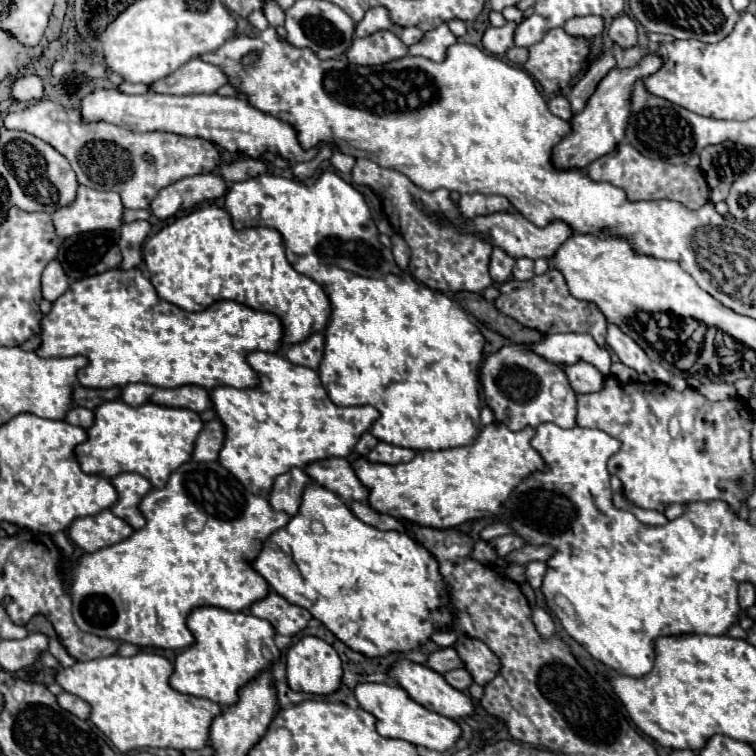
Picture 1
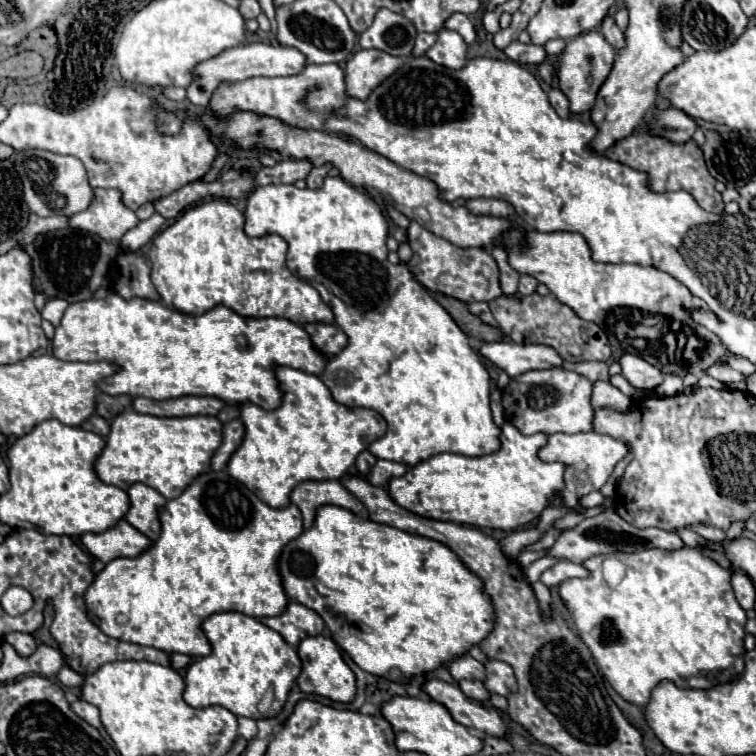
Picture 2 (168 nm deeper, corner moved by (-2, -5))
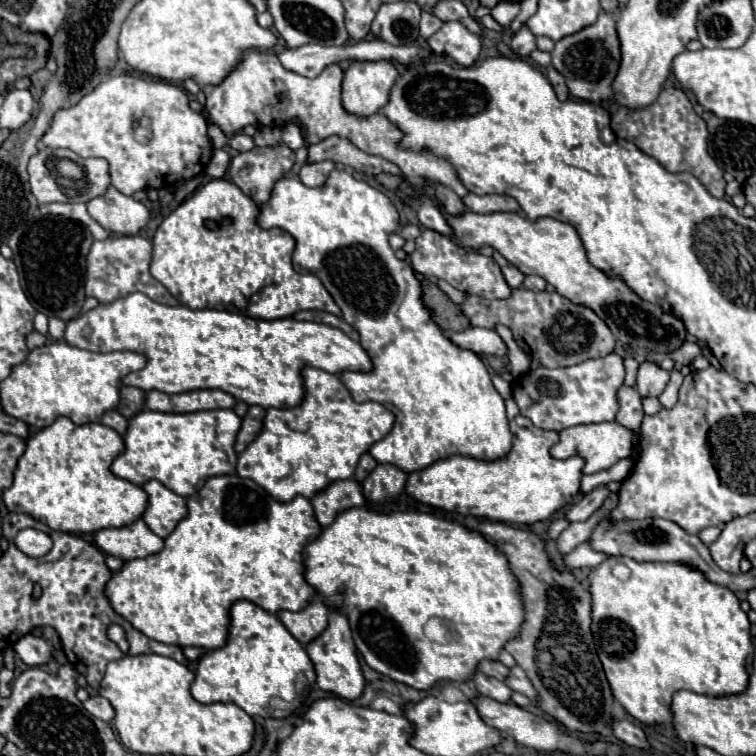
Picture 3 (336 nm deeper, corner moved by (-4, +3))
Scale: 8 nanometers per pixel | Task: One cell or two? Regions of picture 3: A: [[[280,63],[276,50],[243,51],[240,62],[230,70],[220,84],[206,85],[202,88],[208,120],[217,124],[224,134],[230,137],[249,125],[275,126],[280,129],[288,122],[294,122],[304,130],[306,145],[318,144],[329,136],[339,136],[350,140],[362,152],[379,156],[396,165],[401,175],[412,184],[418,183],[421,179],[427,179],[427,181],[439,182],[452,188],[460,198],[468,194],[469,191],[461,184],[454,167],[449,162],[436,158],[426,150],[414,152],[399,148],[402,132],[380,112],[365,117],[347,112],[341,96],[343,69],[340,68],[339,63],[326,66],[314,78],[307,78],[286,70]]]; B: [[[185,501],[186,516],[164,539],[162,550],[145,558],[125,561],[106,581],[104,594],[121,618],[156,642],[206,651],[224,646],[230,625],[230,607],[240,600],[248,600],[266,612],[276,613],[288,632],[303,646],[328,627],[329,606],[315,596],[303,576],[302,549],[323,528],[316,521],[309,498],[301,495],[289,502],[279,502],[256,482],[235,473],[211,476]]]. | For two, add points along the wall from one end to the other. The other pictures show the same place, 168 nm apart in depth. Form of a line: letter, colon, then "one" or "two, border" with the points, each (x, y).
A: one
B: two, border (314, 595), (303, 607), (296, 611), (280, 609), (277, 613)

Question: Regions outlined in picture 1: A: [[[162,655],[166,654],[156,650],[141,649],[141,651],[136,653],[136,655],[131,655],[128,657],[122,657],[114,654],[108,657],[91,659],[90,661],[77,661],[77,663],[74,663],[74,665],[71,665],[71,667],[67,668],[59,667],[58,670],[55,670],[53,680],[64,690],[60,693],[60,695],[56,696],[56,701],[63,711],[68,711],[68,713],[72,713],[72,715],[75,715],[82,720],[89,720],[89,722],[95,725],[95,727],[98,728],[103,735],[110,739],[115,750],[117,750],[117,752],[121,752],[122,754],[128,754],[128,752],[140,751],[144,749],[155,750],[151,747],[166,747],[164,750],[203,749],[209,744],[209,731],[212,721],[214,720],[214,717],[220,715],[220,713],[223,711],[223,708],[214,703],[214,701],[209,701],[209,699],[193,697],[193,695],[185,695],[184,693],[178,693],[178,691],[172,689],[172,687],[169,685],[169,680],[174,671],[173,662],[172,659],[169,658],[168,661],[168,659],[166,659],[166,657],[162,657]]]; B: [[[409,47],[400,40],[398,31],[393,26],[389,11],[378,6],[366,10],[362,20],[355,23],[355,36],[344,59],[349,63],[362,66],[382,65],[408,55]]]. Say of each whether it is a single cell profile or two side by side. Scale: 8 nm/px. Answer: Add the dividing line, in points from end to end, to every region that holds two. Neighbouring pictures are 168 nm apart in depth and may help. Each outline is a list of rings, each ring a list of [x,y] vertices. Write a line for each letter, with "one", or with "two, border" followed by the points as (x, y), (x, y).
A: two, border (63, 692), (74, 694), (89, 706), (89, 719)
B: two, border (394, 29), (378, 29), (366, 36), (355, 36)

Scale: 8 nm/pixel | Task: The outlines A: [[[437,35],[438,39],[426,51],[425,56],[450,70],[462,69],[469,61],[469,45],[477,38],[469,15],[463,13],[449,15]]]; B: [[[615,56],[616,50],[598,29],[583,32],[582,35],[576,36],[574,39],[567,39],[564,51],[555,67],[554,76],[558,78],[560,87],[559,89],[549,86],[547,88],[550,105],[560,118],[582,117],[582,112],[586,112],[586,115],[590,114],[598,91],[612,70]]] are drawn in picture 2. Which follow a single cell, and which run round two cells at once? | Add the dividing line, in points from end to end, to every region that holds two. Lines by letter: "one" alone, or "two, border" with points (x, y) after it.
A: two, border (442, 27), (455, 31), (468, 45)
B: two, border (558, 89), (567, 98), (572, 115)

